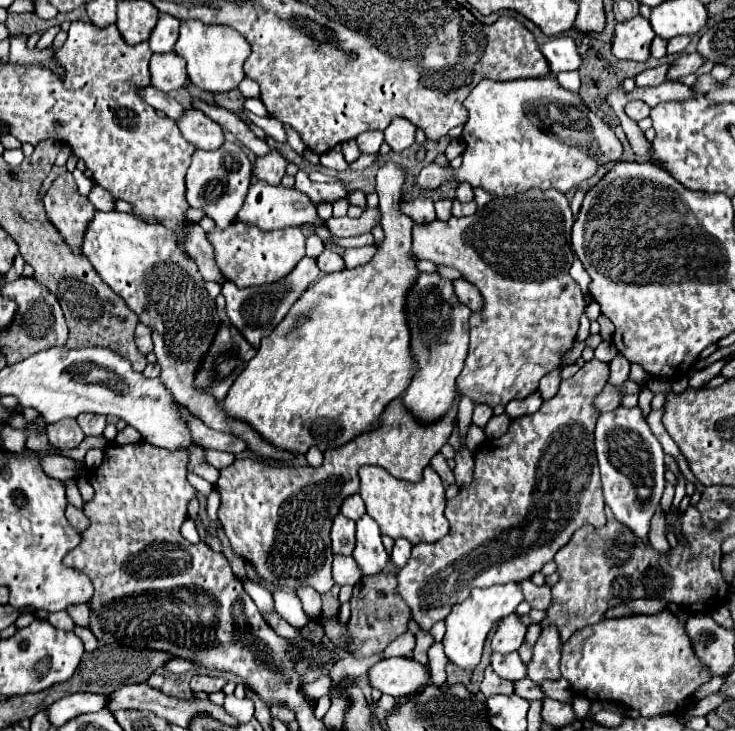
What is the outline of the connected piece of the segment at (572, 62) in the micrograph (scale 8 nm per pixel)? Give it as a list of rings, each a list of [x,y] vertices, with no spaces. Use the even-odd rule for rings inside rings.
[[[552,37],[540,47],[540,51],[548,59],[552,73],[580,69],[582,65],[582,57],[572,37]]]

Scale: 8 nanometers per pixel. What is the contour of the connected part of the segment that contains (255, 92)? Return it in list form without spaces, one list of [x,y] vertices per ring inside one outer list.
[[[244,77],[238,89],[242,91],[244,97],[258,97],[258,95],[260,95],[260,87],[258,87],[258,83],[252,81],[250,77]]]

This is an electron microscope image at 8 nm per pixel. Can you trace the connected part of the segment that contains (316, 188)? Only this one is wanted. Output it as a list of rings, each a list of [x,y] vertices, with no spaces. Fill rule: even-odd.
[[[300,171],[296,175],[296,189],[300,189],[302,193],[306,193],[314,203],[320,203],[320,201],[330,201],[332,203],[332,201],[348,195],[346,183],[342,183],[342,181],[334,181],[334,183],[314,183],[314,181],[308,179],[306,171]]]

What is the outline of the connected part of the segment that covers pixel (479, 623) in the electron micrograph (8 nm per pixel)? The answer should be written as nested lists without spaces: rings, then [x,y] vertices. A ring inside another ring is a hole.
[[[516,583],[494,585],[494,587],[488,587],[488,589],[472,589],[470,597],[466,601],[454,605],[450,615],[444,619],[446,633],[444,633],[442,643],[444,643],[446,657],[462,669],[476,667],[480,663],[480,657],[482,657],[482,647],[484,647],[484,641],[486,641],[486,635],[490,633],[494,623],[498,623],[504,617],[508,617],[510,613],[514,613],[522,599],[524,597],[522,597],[520,587]]]

